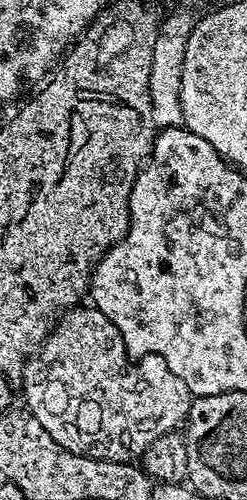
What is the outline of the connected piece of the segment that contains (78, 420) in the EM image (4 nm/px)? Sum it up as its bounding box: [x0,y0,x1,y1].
[21,305,193,463]

